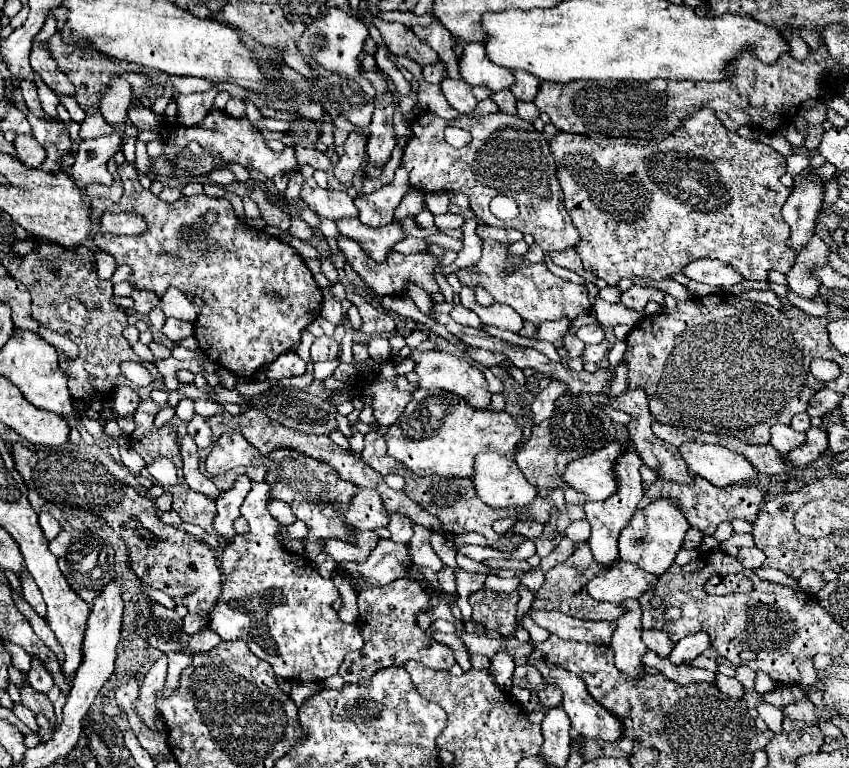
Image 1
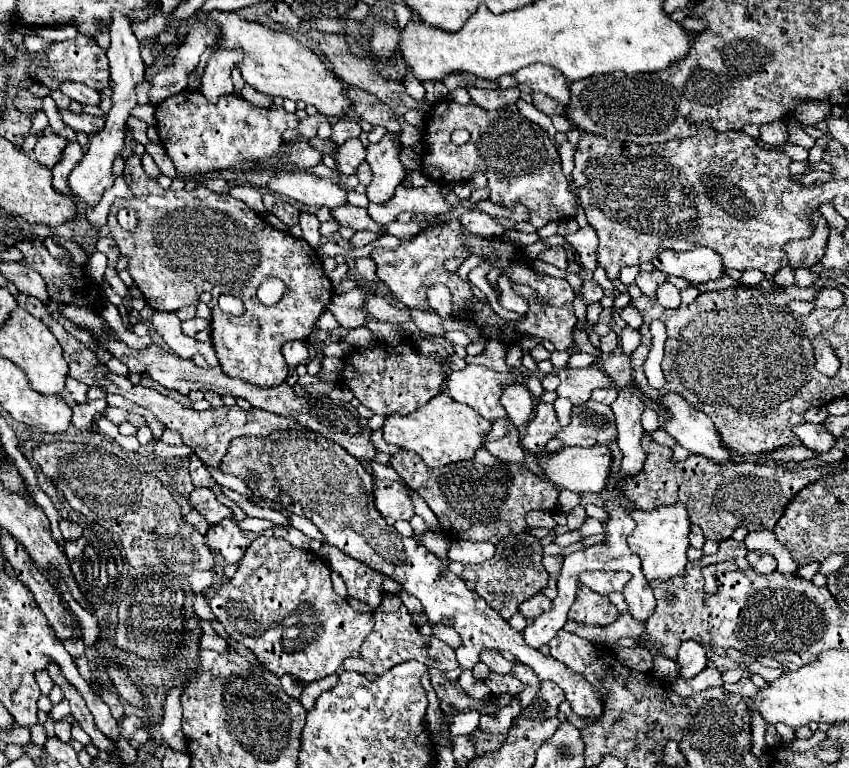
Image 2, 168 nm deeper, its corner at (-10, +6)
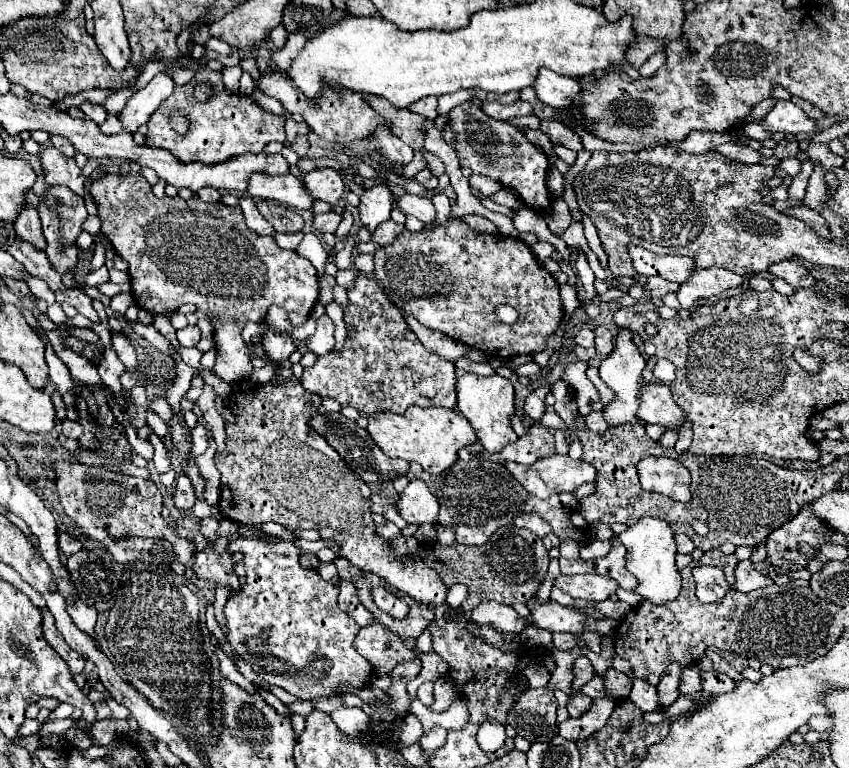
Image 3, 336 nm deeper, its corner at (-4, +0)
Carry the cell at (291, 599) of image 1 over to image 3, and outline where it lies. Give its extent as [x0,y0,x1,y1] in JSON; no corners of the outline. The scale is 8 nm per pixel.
[223,540,371,700]

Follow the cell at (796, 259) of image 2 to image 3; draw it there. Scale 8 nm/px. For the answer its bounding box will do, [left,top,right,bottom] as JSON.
[769,258,815,288]

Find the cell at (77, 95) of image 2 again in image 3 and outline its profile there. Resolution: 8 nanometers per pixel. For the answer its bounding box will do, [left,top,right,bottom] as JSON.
[81,102,107,124]

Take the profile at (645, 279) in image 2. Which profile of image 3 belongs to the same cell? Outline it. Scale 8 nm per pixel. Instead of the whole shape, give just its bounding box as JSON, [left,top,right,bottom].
[645,276,679,298]

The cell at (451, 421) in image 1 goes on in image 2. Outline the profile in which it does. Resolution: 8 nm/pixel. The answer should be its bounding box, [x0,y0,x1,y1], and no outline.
[383,392,491,468]

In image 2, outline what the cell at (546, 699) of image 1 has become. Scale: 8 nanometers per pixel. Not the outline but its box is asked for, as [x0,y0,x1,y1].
[515,682,565,720]

